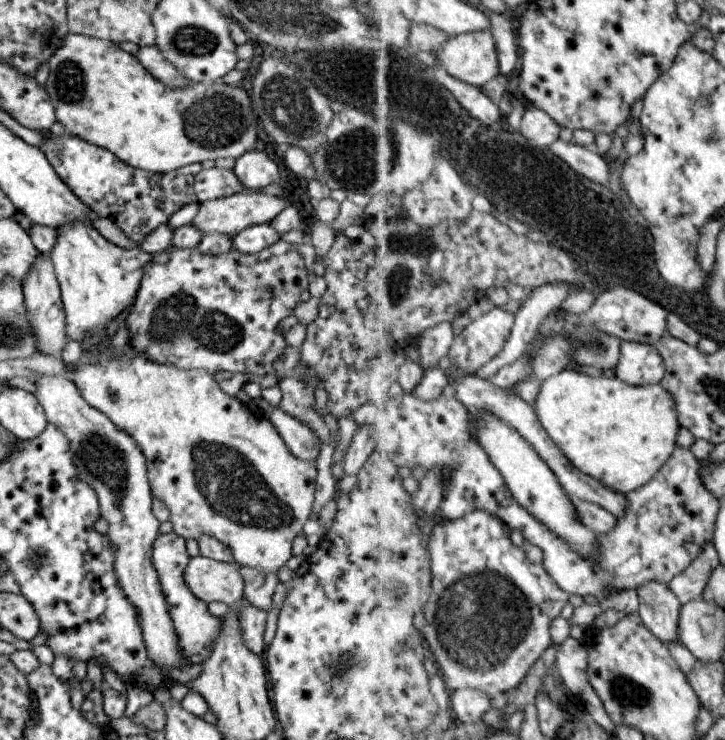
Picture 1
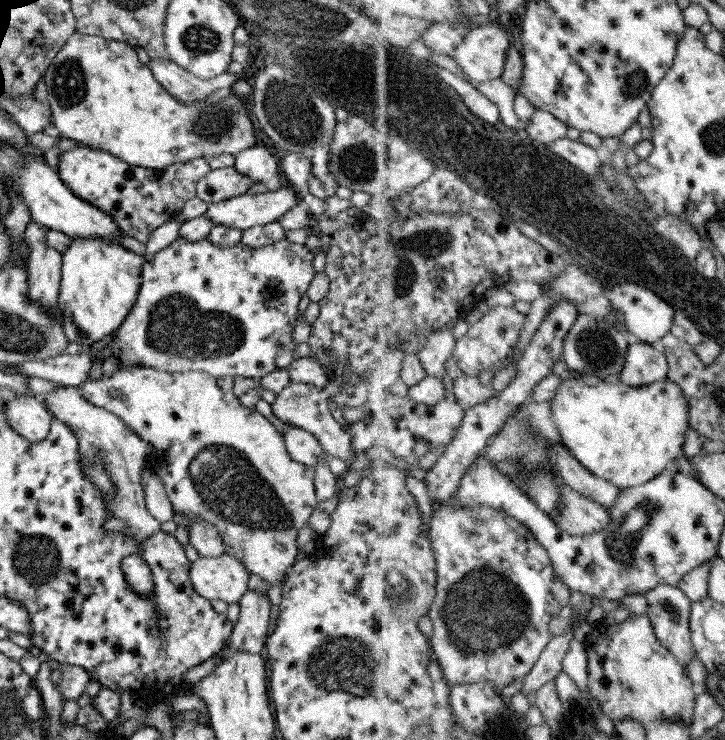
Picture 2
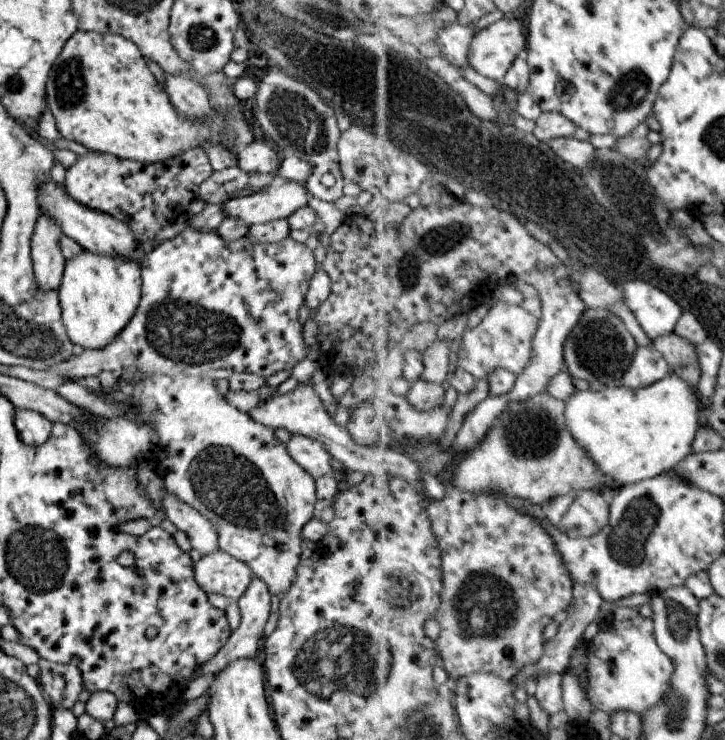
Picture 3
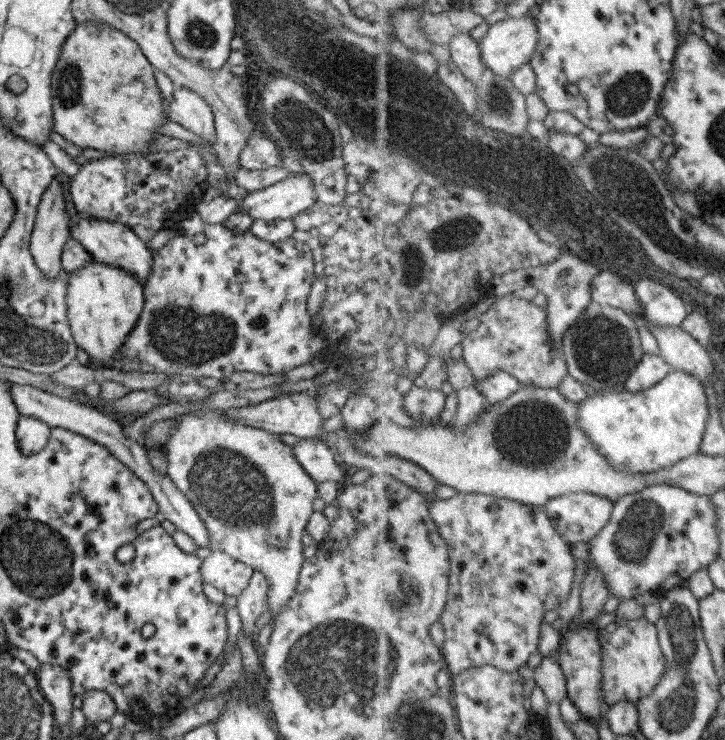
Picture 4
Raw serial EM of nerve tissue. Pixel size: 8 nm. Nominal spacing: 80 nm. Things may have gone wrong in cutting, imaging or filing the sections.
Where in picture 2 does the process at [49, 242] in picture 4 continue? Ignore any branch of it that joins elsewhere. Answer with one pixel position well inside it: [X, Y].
[43, 264]

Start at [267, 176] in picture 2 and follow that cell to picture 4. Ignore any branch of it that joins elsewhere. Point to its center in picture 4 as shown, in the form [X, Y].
[260, 153]

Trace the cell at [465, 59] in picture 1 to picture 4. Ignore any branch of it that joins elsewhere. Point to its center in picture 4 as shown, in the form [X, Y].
[507, 46]

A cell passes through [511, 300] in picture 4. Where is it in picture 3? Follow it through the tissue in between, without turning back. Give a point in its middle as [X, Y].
[504, 340]

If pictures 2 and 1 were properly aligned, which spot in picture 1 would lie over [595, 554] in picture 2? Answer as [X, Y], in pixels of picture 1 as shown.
[595, 554]

